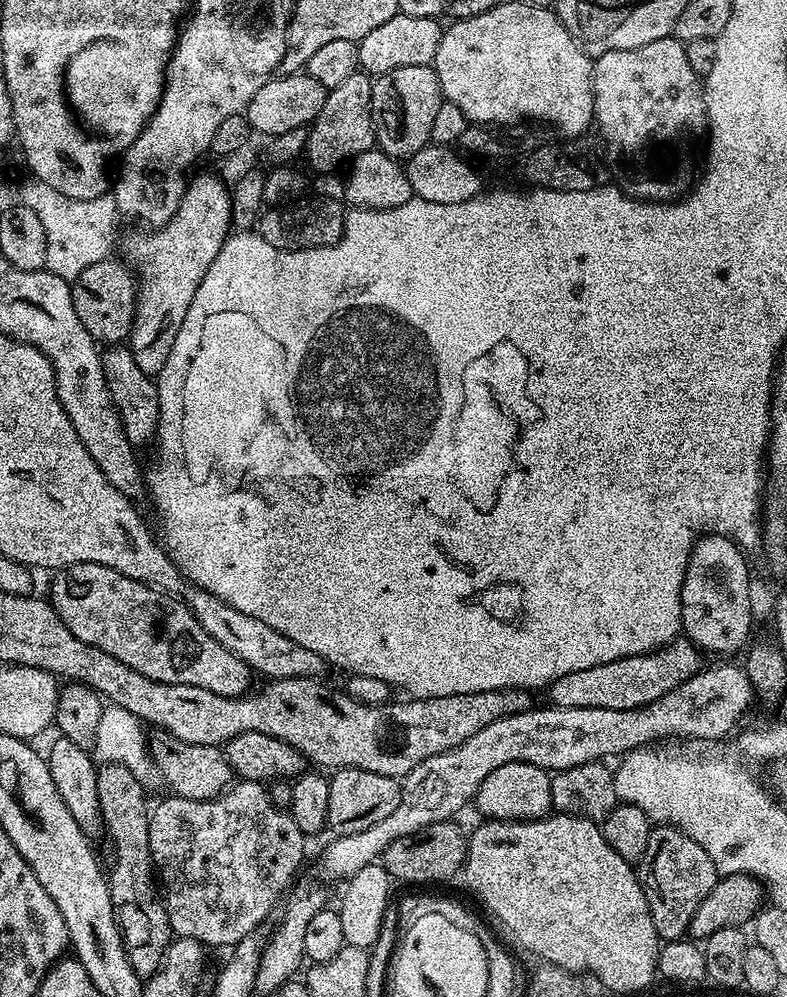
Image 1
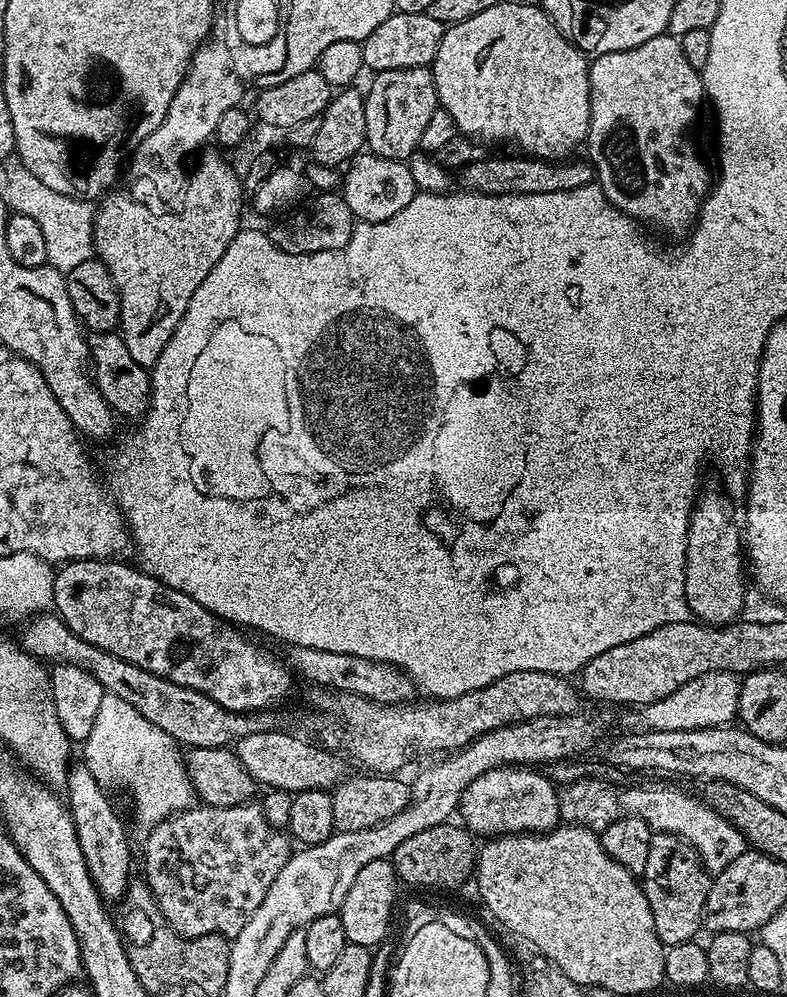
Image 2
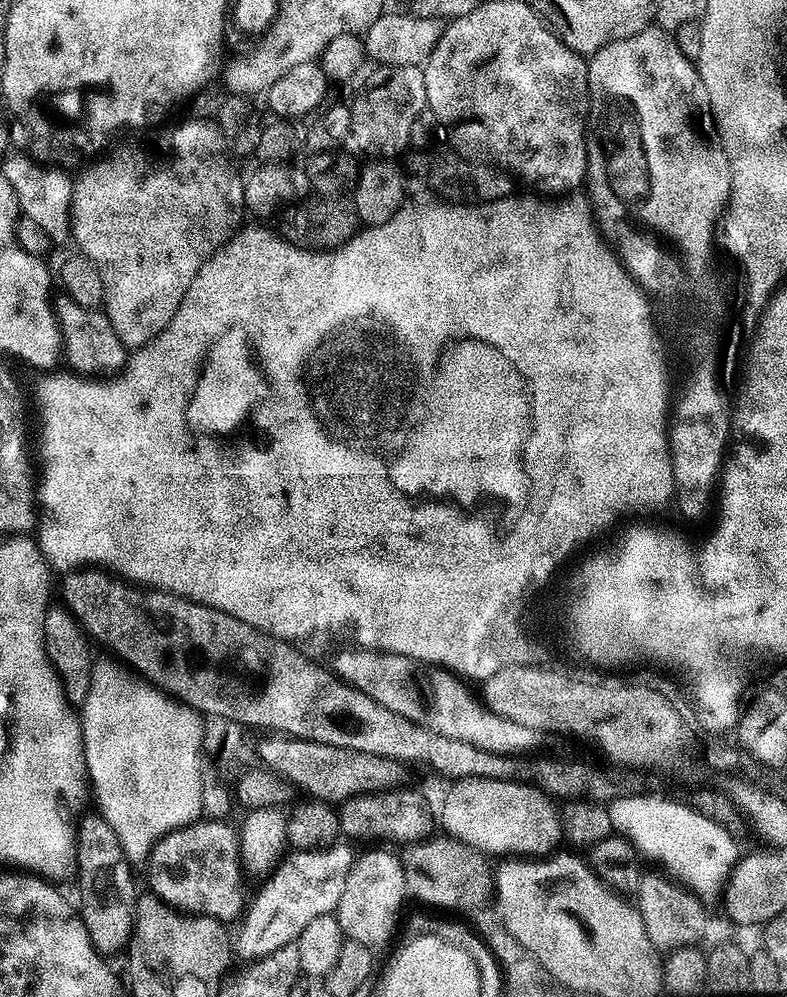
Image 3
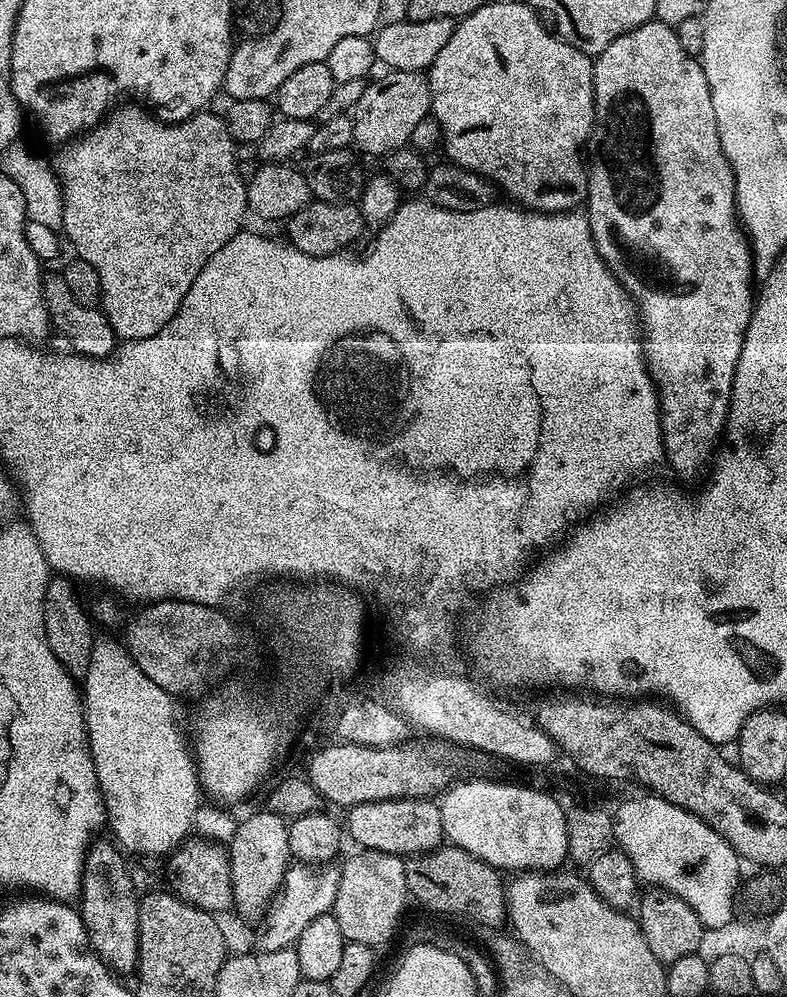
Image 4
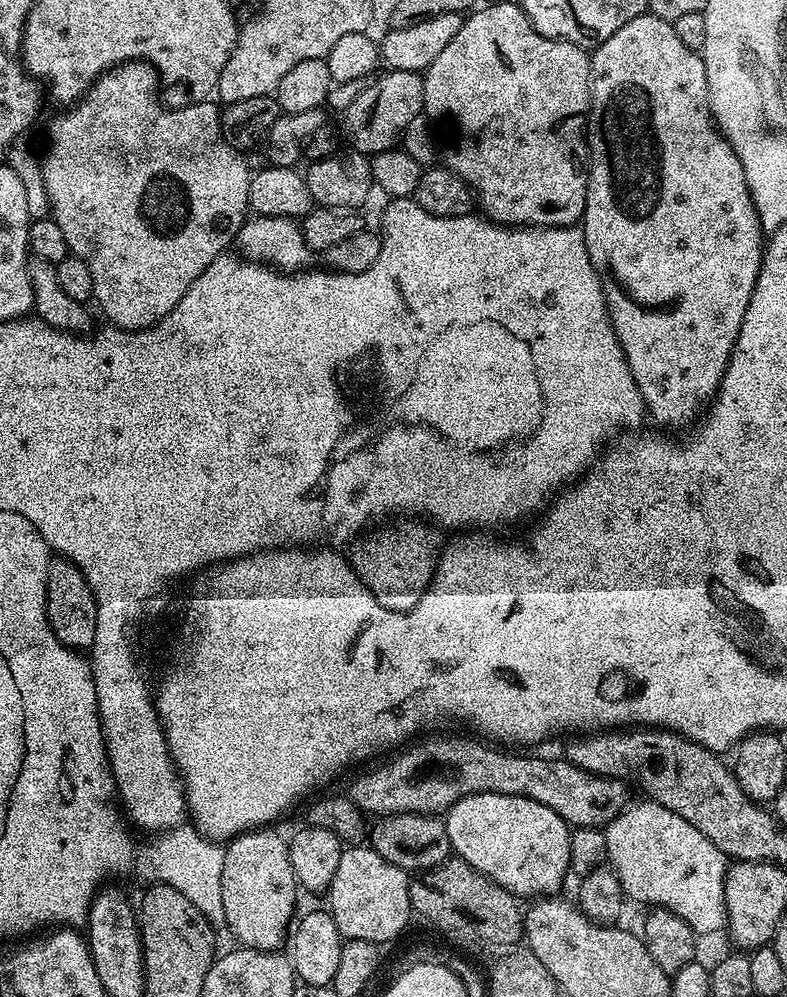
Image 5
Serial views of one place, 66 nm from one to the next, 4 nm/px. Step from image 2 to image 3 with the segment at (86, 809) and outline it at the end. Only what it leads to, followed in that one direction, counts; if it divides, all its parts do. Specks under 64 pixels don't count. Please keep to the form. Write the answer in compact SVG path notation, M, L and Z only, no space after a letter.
M99 814L81 815L75 829L74 857L76 868L80 871L78 906L88 937L100 954L107 954L115 948L123 949L132 937L132 922L138 899L136 880L132 877L133 865L128 863L126 854L122 854L122 842L118 842L118 834L110 830L110 822L106 822L106 818Z

